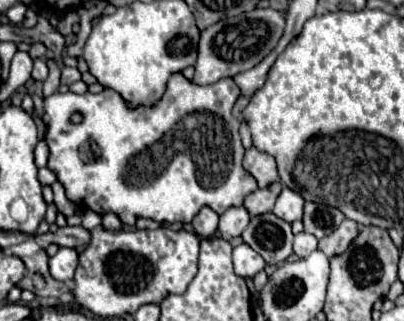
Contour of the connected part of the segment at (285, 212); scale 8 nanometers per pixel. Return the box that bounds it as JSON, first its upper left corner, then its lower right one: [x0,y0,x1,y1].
[272,187,304,223]

